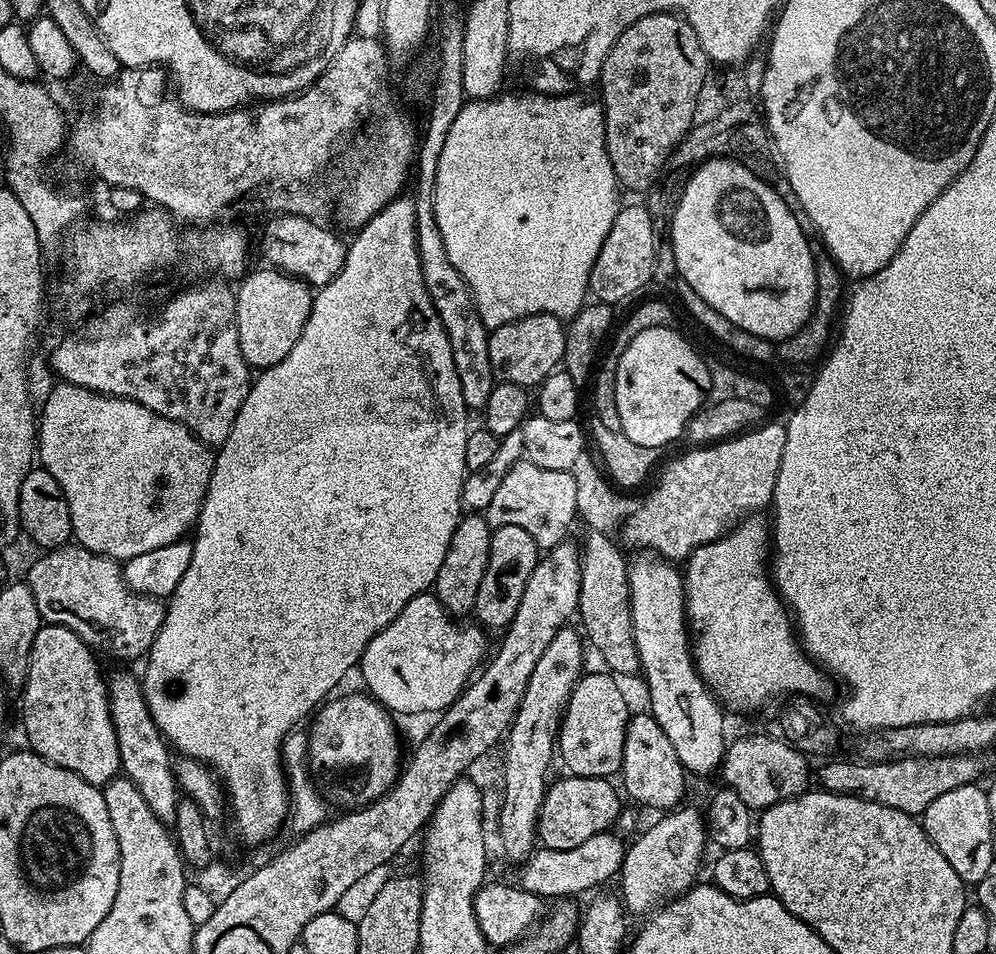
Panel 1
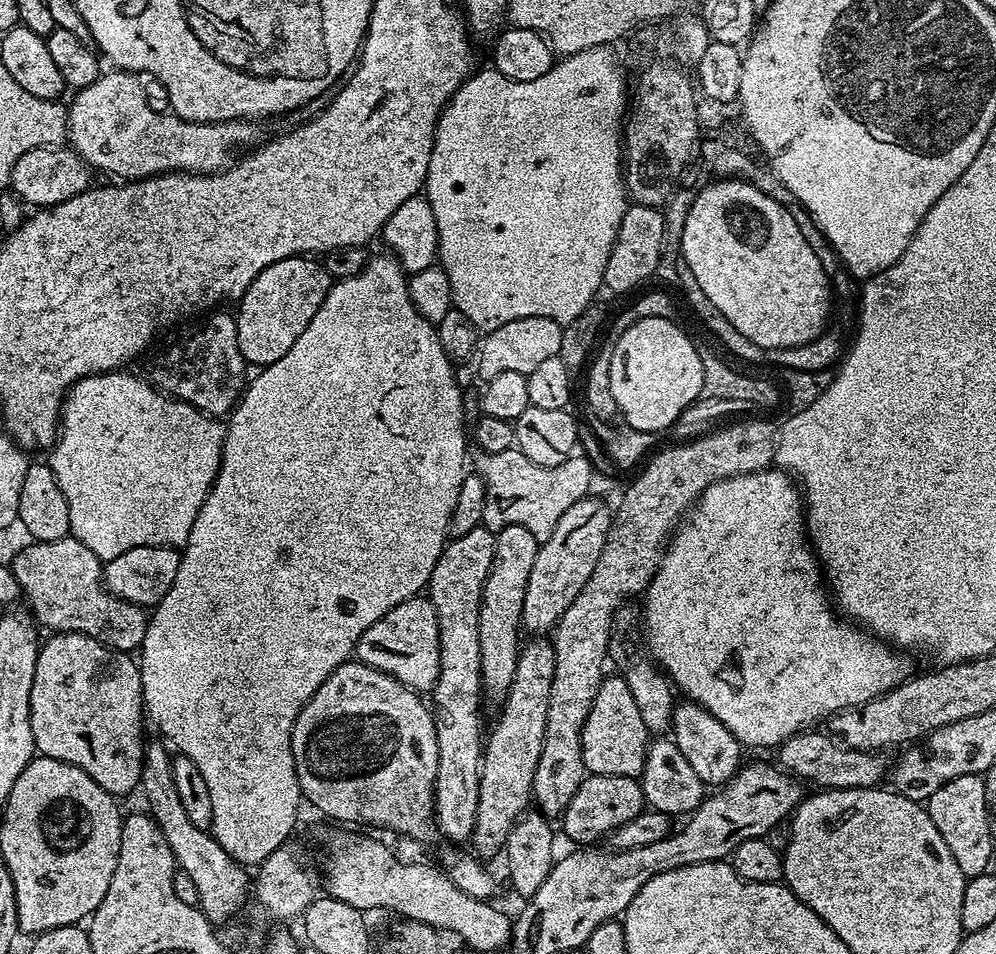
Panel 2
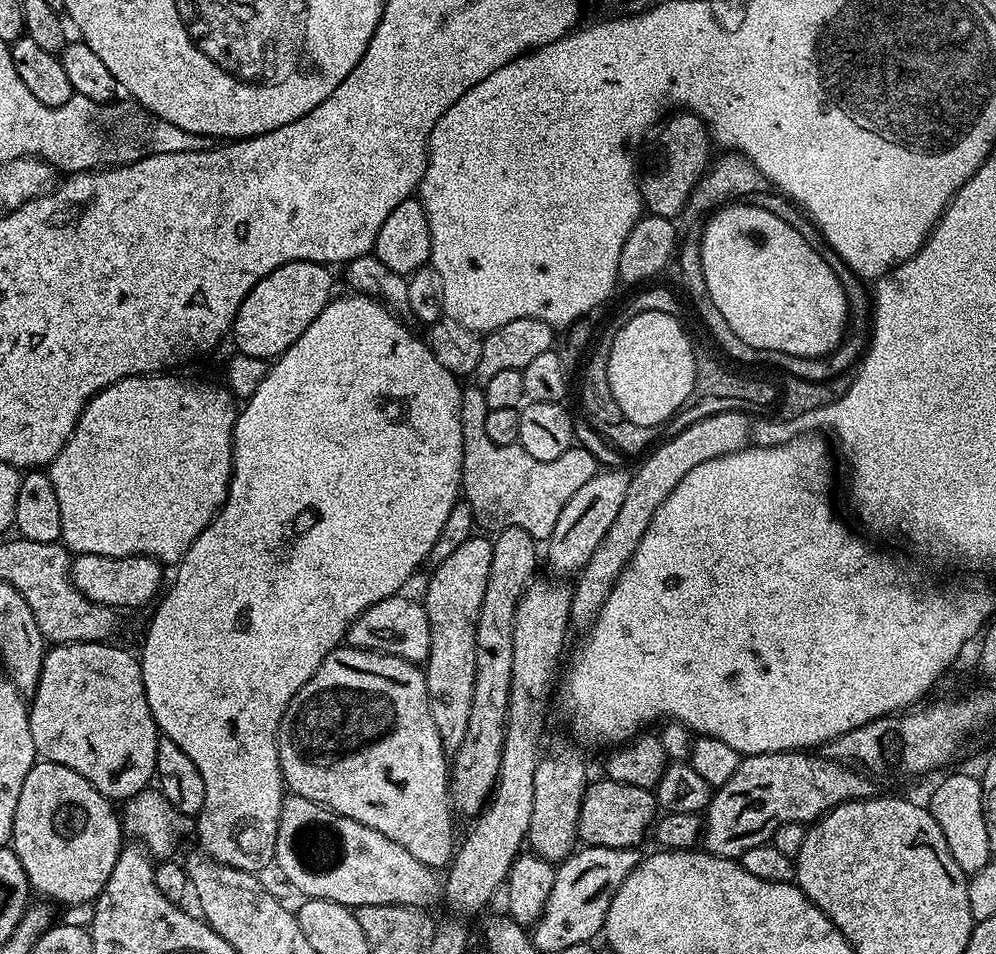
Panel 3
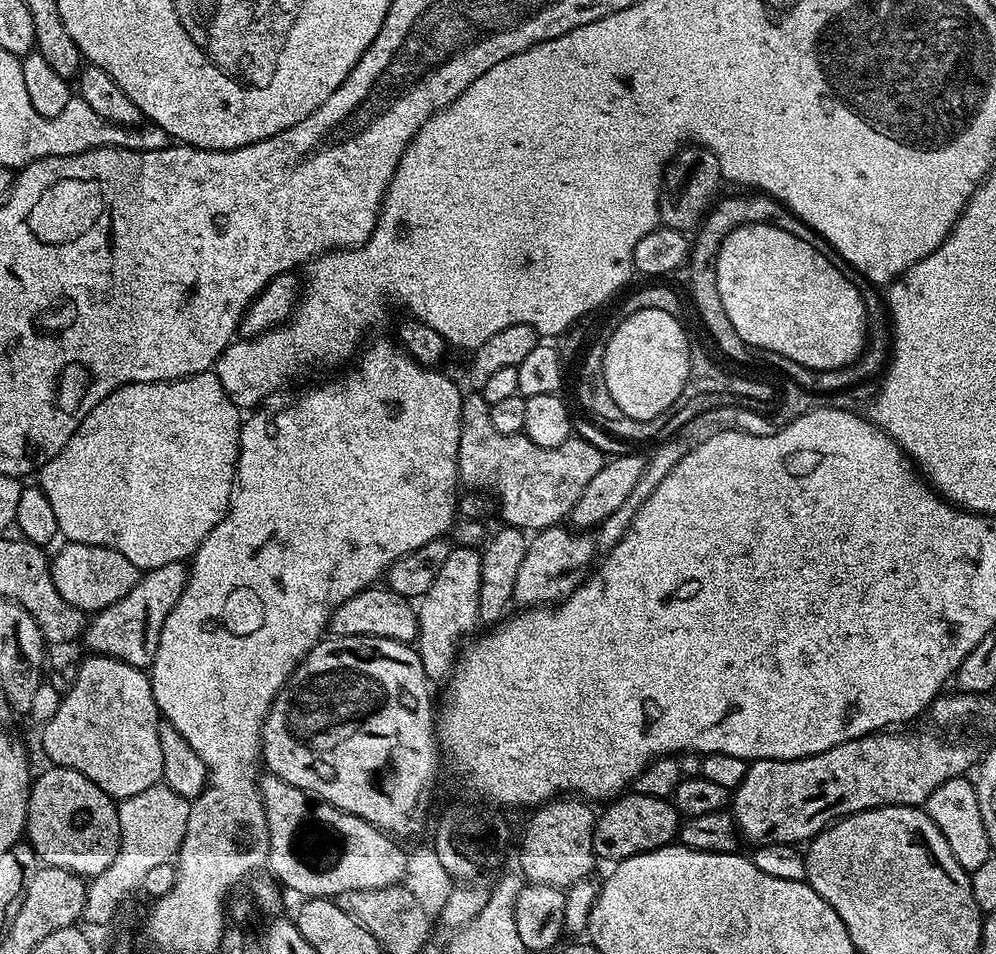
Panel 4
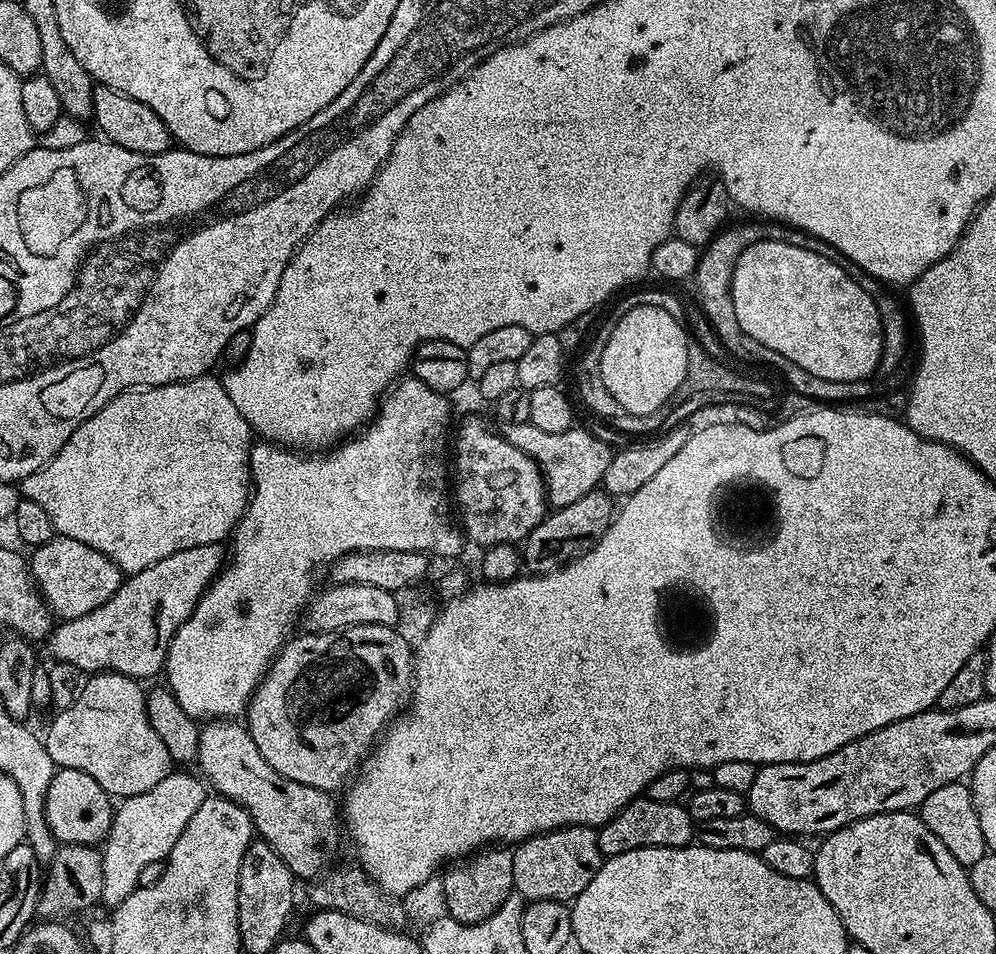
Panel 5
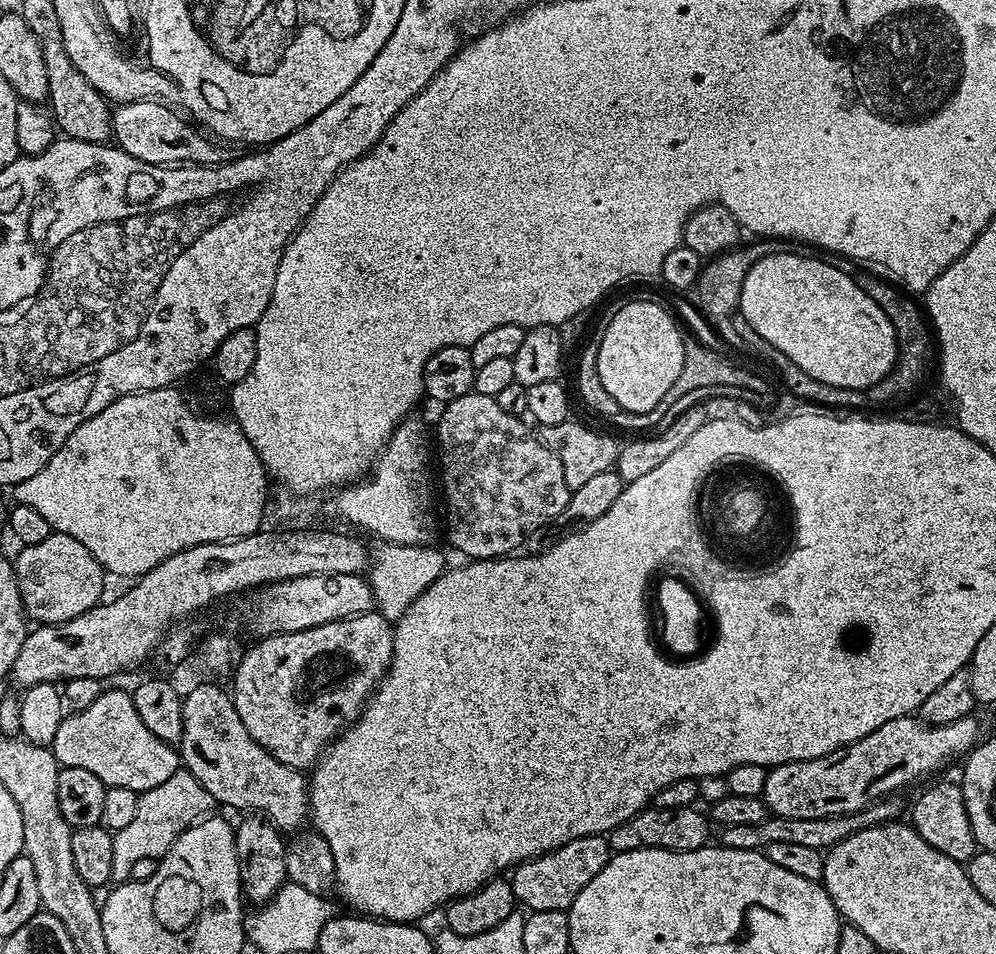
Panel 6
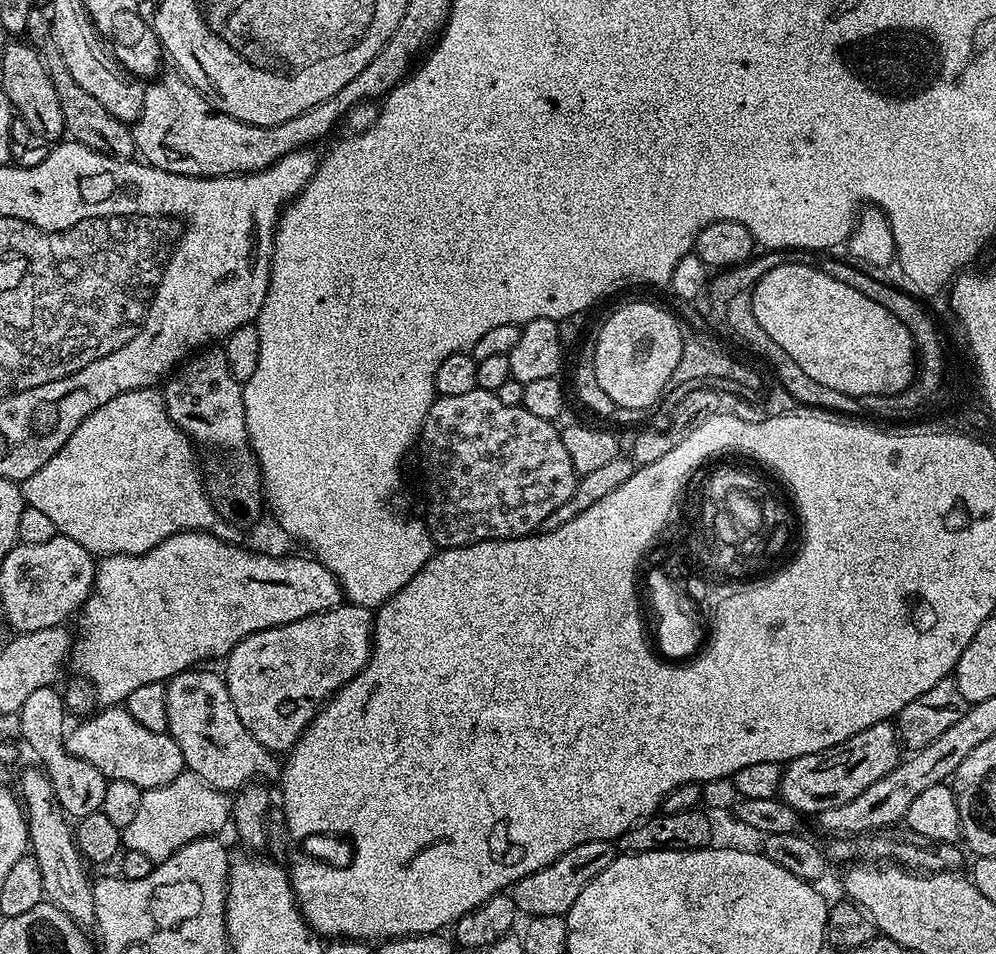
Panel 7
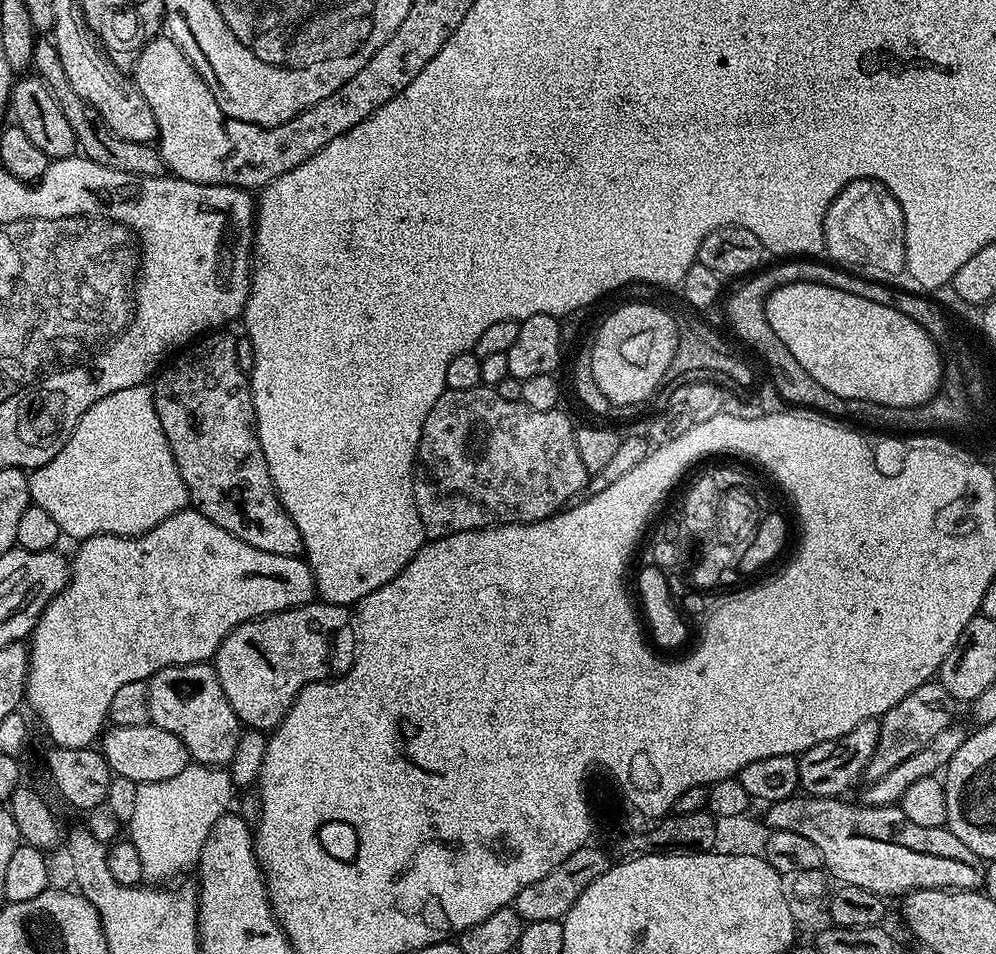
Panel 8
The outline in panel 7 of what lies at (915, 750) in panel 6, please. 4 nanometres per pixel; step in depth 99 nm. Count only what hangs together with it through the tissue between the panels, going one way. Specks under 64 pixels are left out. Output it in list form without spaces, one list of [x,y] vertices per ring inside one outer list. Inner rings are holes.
[[[895,723],[866,726],[866,730],[854,734],[838,746],[814,754],[802,754],[802,758],[787,761],[783,765],[779,799],[789,804],[797,814],[830,810],[830,806],[842,806],[842,802],[850,802],[850,798],[862,794],[862,790],[878,782],[882,774],[890,774],[901,759],[902,745]]]

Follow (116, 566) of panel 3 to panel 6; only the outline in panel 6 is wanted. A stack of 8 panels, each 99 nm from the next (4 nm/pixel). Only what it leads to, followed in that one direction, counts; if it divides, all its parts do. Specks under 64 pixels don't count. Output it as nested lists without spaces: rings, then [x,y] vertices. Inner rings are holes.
[[[51,532],[46,542],[26,544],[14,556],[16,581],[24,610],[29,621],[37,625],[61,624],[78,614],[86,614],[101,603],[104,592],[104,567],[82,546],[82,542],[70,538],[70,534]]]

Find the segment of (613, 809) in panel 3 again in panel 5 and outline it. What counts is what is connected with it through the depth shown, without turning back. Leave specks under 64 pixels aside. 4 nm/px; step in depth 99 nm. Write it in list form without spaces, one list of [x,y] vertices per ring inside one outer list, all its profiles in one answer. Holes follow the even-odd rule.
[[[637,798],[614,814],[610,822],[600,825],[596,837],[601,857],[604,858],[639,848],[686,848],[694,840],[694,821],[683,803]]]

